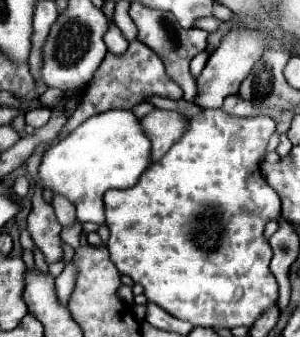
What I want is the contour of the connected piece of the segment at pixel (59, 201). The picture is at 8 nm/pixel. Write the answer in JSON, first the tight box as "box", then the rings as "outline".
{"box":[51,193,75,227],"outline":[[[57,193],[57,195],[53,195],[51,205],[53,205],[55,215],[57,215],[57,219],[59,219],[59,223],[63,227],[69,225],[69,223],[73,223],[73,219],[75,219],[75,207],[73,207],[73,203],[69,199],[65,199],[63,195]]]}

